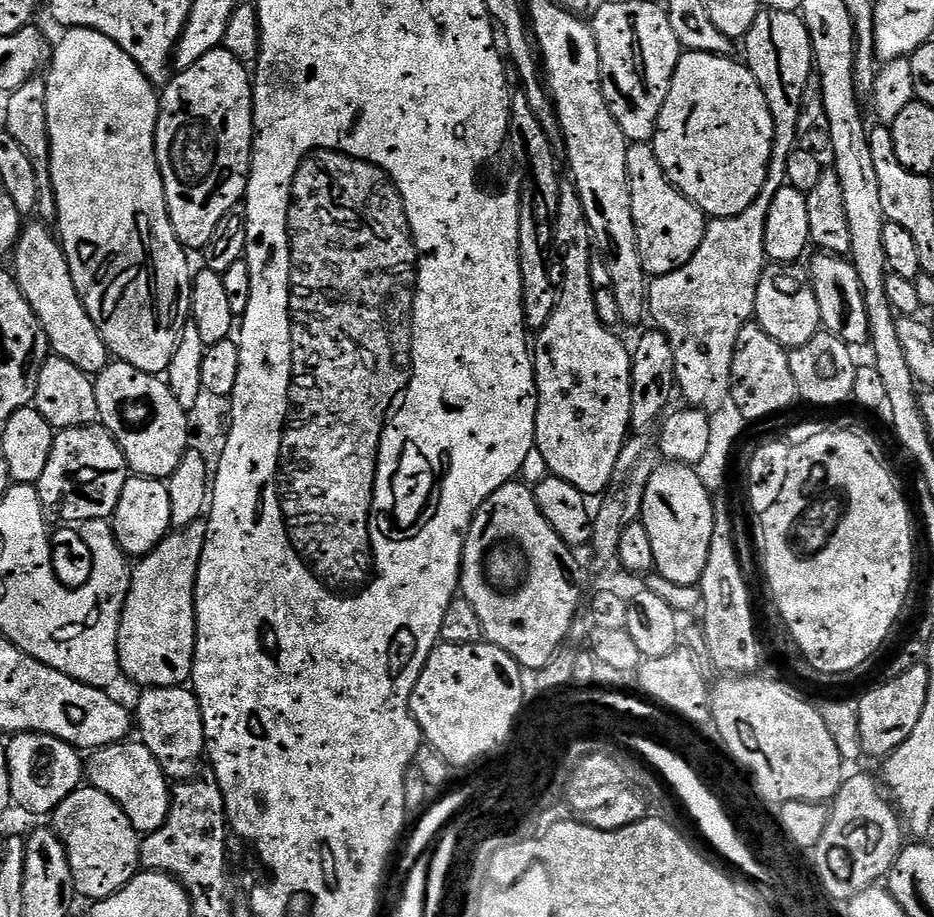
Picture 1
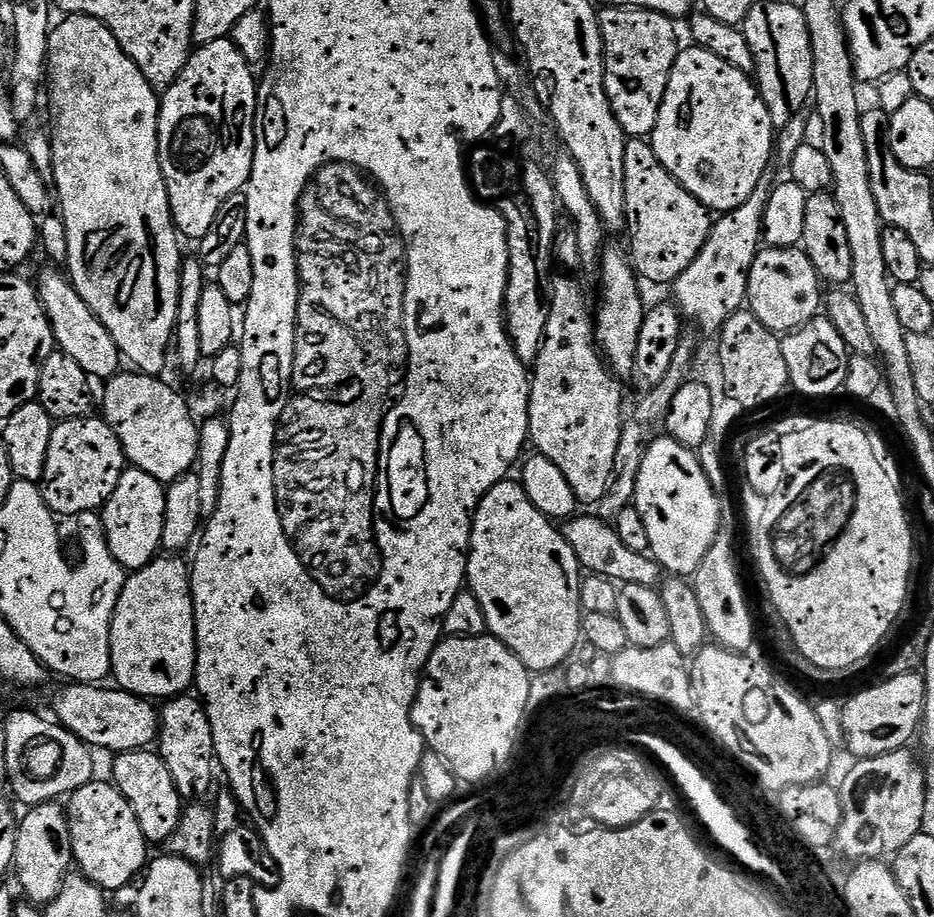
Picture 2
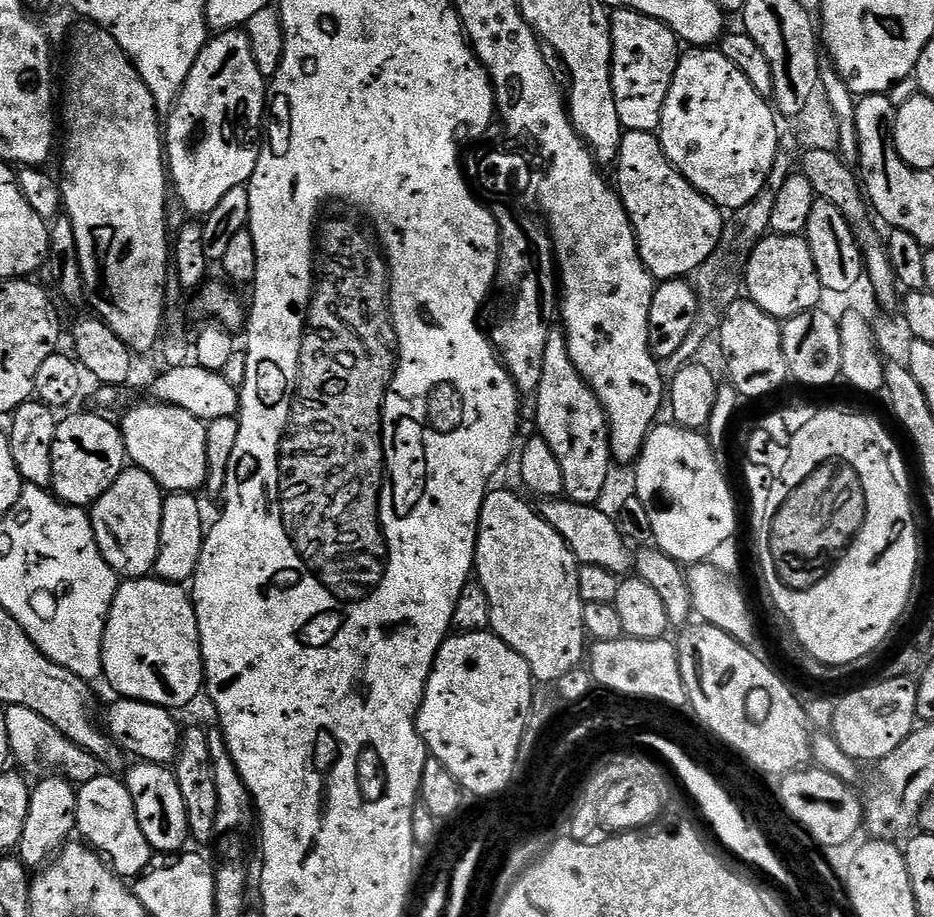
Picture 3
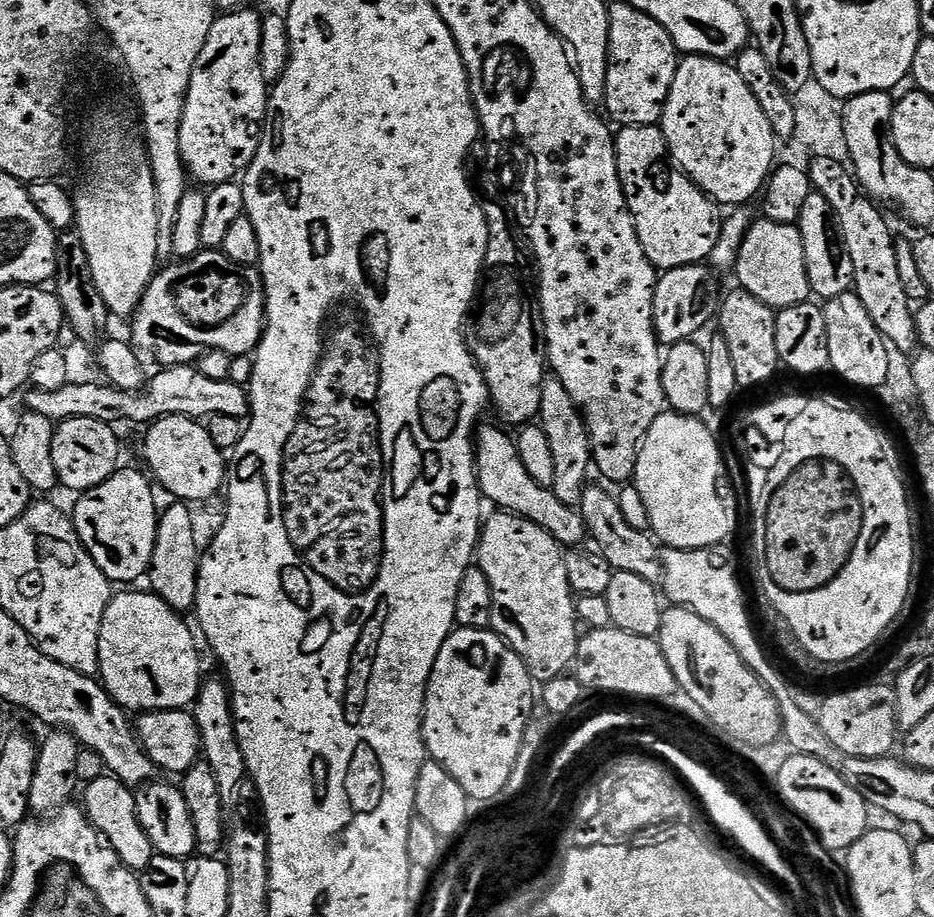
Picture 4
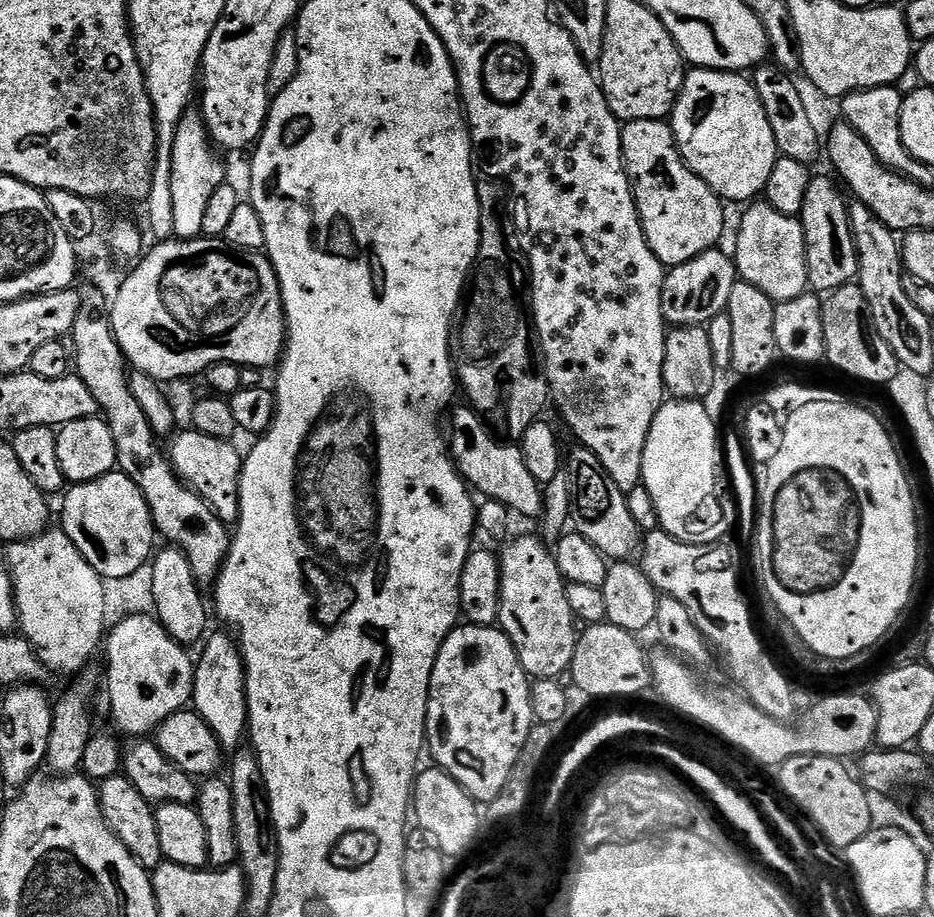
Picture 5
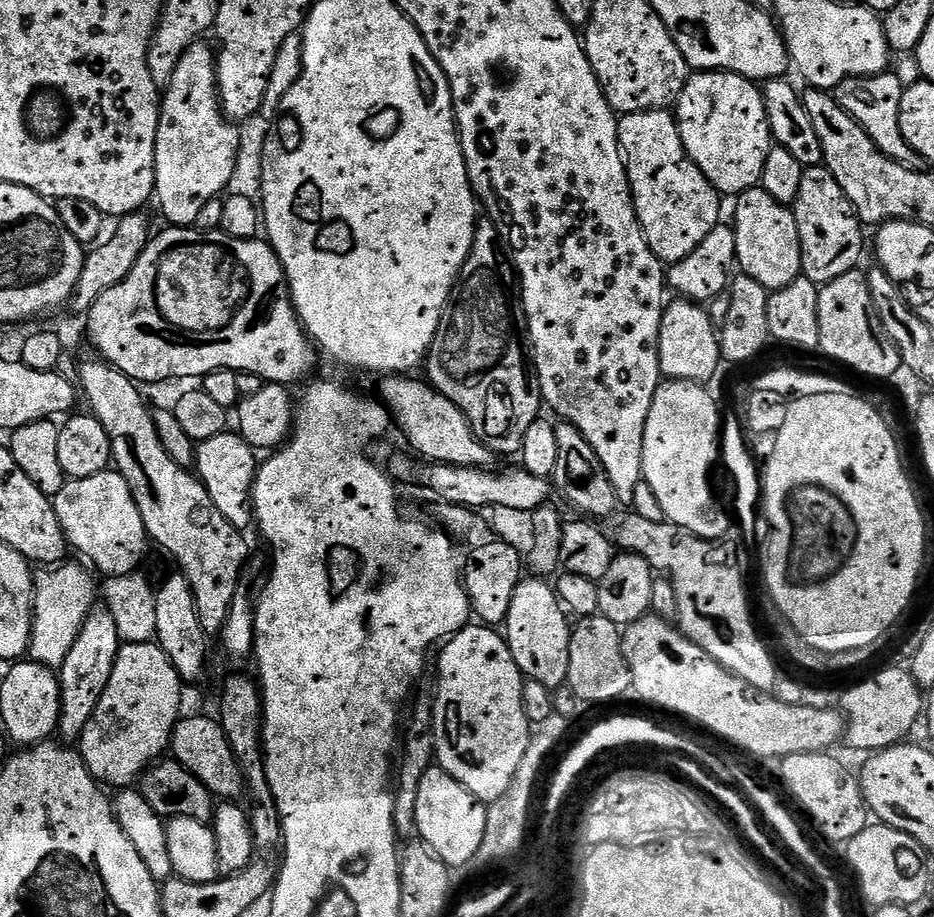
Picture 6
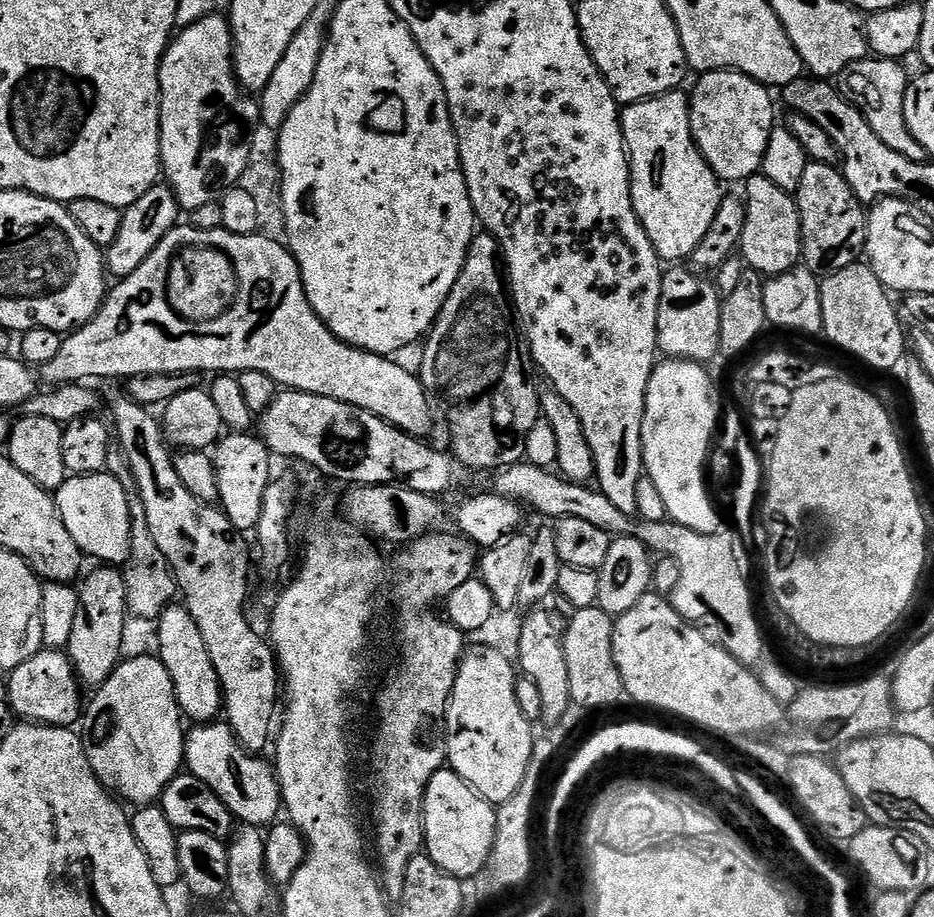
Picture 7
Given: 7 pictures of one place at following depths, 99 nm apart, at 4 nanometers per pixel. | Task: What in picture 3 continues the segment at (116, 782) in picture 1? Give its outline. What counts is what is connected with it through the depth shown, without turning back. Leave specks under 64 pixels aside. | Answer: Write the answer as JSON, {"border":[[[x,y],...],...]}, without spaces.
{"border":[[[147,762],[133,763],[126,775],[126,783],[134,798],[134,810],[138,814],[138,826],[146,834],[153,853],[171,854],[179,852],[189,843],[186,802],[182,802],[182,790],[178,790],[178,778],[171,767]]]}

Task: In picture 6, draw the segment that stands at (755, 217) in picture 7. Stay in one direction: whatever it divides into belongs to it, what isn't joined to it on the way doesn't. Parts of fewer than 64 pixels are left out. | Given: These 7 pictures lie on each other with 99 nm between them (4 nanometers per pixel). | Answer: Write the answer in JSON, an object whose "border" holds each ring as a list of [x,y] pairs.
{"border":[[[762,186],[746,190],[735,201],[736,204],[736,262],[739,271],[745,276],[754,278],[754,282],[762,282],[769,290],[790,286],[802,275],[802,246],[798,238],[798,222],[794,218],[791,207],[774,198]]]}

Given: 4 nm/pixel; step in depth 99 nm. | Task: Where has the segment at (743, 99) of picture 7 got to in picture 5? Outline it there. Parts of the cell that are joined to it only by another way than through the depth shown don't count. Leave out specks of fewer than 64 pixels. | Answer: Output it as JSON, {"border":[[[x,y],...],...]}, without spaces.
{"border":[[[693,67],[685,75],[670,113],[680,157],[724,202],[755,201],[770,182],[770,173],[778,159],[774,130],[770,130],[755,83],[746,77],[739,72]]]}

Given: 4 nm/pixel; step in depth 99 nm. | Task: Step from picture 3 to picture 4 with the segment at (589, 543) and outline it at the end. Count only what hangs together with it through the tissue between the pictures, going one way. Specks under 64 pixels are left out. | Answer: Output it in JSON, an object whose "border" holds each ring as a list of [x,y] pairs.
{"border":[[[487,422],[481,423],[474,443],[476,450],[476,475],[480,482],[480,494],[497,509],[513,512],[516,516],[526,518],[558,541],[561,546],[580,546],[586,540],[584,517],[573,505],[562,502],[551,488],[544,488],[534,478],[530,478],[526,466],[522,466],[522,458],[518,458],[515,439],[503,432],[503,427],[495,428]]]}

